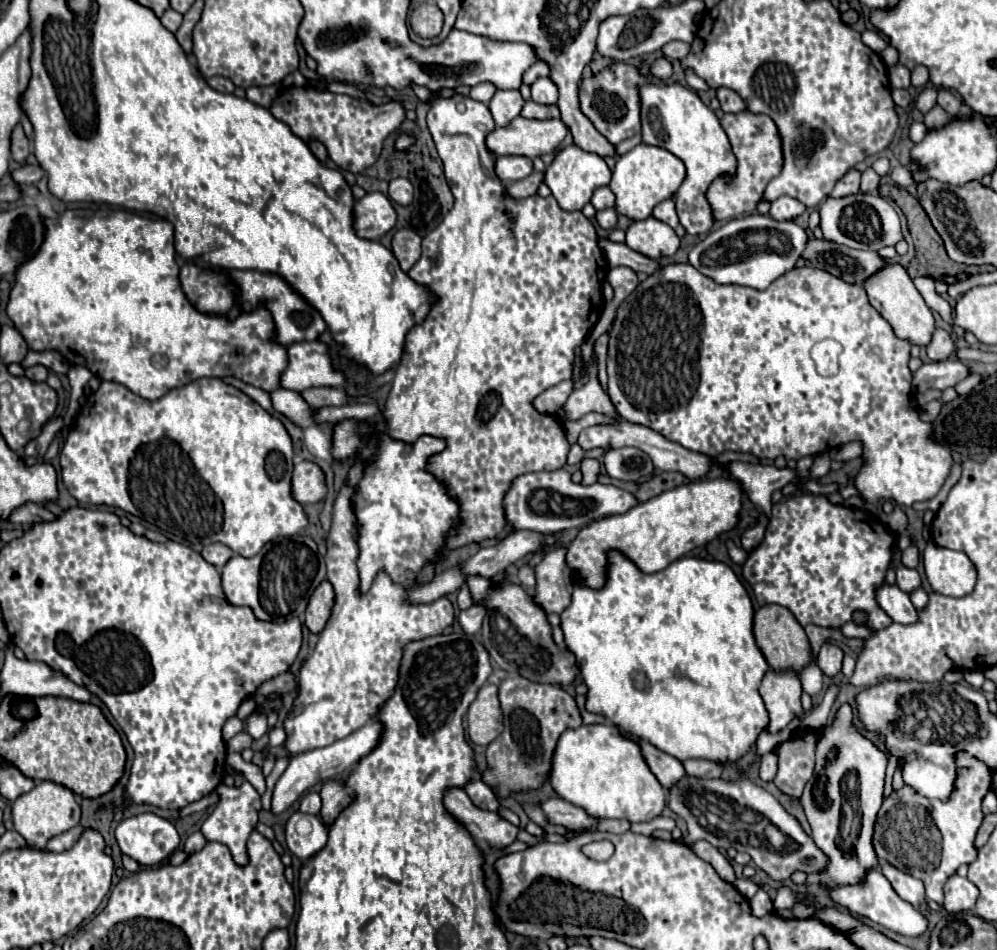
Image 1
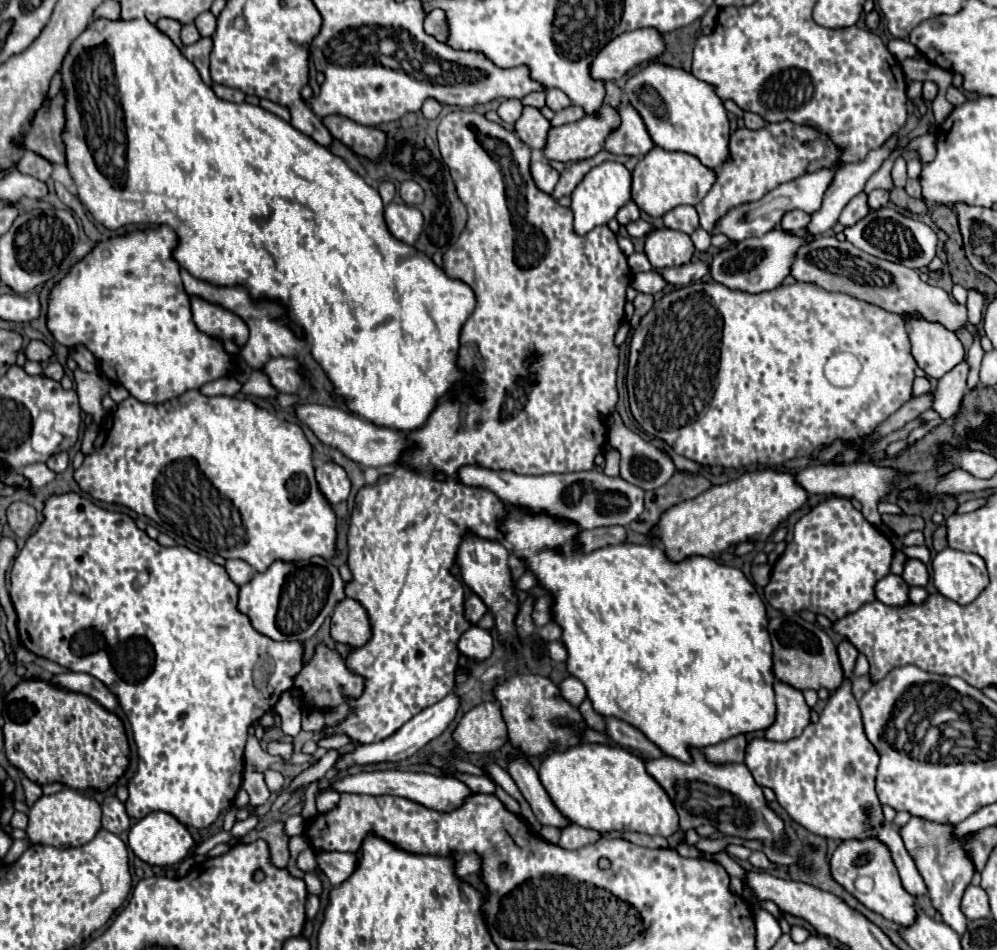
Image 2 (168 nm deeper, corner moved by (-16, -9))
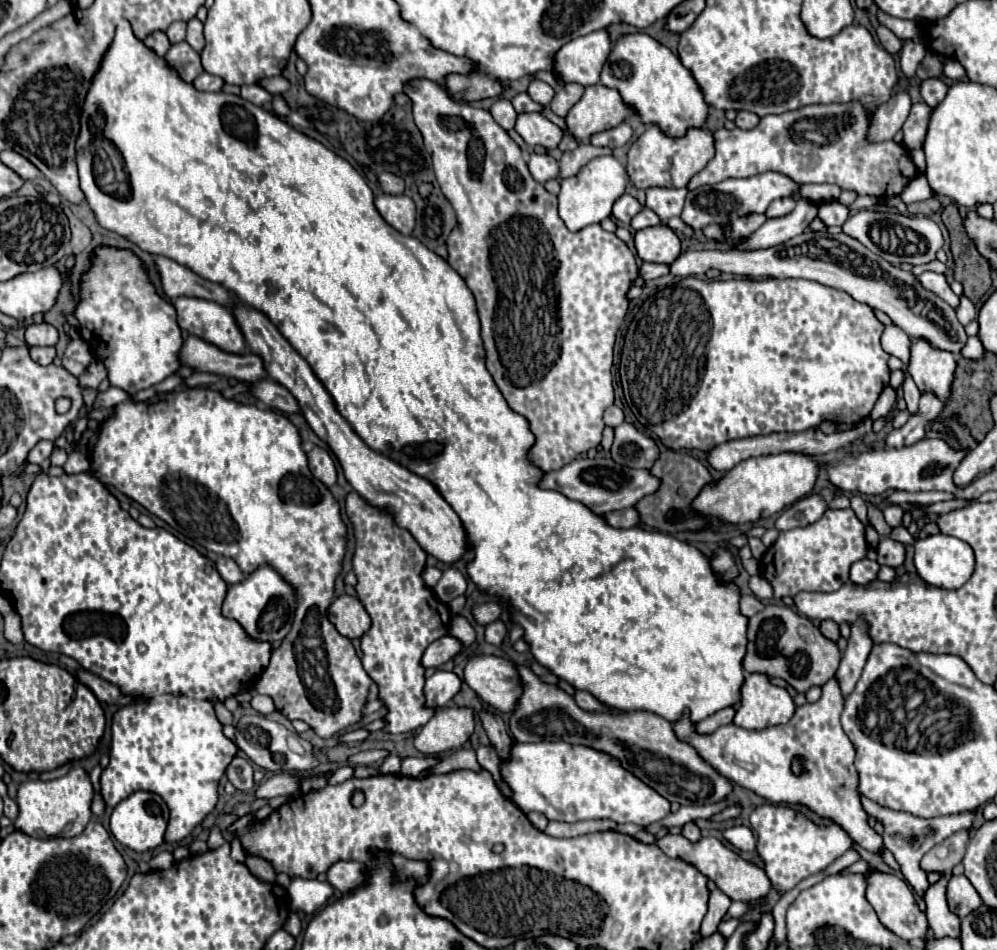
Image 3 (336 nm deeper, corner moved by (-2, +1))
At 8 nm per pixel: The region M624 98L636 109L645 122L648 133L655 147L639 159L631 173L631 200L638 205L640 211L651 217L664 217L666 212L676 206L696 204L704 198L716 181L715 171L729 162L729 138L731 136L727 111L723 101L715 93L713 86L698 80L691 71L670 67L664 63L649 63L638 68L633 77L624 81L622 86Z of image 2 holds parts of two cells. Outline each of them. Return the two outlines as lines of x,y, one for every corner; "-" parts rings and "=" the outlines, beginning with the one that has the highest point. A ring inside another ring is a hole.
655,62
638,68
633,77
624,81
622,89
624,98
644,120
655,146
692,154
712,171
729,162
728,115
713,86
695,78
691,71
=
655,146
639,159
631,178
631,200
638,205
640,211
646,212
651,217
661,218
676,206
696,207
714,185
716,174
715,171
702,165
702,162
692,154
668,151

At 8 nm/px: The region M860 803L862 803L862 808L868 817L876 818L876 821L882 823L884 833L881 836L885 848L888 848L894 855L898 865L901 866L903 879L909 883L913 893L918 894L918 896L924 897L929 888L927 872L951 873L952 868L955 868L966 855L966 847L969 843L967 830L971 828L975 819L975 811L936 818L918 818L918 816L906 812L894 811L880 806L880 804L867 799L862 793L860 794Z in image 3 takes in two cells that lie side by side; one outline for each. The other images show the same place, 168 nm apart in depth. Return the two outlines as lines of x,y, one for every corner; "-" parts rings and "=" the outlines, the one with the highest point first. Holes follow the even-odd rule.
860,794
860,803
868,817
876,818
876,821
881,822
884,828
884,833
881,835
885,843
885,848
888,848
901,866
903,879
909,883
913,893
924,897
925,892
929,888
929,883
926,877
927,872
920,868
920,859
930,851
935,844
941,844
943,840
953,836
955,832
968,830
975,819
975,811
962,812
961,814
951,814
950,816
942,816
936,818
918,818
906,812
894,811
890,808
880,806
866,796
=
967,830
955,832
953,836
949,836
941,844
935,844
920,859
920,868
924,872
942,871
951,873
952,868
955,868
966,855
966,847
969,843
968,833

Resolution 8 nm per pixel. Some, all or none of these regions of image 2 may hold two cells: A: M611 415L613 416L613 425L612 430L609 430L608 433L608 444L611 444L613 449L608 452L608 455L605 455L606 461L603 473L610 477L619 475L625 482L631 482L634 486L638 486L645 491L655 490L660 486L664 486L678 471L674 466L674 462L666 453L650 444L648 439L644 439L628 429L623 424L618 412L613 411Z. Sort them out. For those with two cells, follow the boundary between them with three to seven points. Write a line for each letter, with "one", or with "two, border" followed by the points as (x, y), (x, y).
A: two, border (613, 449), (619, 454), (619, 474)

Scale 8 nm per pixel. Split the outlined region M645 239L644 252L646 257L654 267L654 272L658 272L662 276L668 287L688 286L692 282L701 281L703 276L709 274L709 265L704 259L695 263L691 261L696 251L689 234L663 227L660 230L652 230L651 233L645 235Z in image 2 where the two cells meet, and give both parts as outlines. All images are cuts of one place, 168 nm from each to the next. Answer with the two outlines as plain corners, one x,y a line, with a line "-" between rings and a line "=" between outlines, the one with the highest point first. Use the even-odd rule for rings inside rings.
663,227
652,230
645,239
644,252
657,269
689,264
696,254
690,235
680,230
=
704,259
689,264
682,264
682,266
671,266
666,268
654,268
654,272
658,272
662,279
667,282
668,287
683,287
696,281
701,281
703,276
709,274
709,265

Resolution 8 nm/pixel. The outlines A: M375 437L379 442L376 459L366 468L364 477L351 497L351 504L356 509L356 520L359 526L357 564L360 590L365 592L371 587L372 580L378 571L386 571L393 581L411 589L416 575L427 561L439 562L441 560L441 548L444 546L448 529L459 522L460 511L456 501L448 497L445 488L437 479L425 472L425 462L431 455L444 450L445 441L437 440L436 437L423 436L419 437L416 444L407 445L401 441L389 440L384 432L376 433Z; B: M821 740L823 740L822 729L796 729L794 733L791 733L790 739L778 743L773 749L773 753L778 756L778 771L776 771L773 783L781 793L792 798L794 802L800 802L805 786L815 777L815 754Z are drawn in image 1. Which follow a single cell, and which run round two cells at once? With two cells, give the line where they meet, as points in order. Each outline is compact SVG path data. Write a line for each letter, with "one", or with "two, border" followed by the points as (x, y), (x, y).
A: one
B: one

